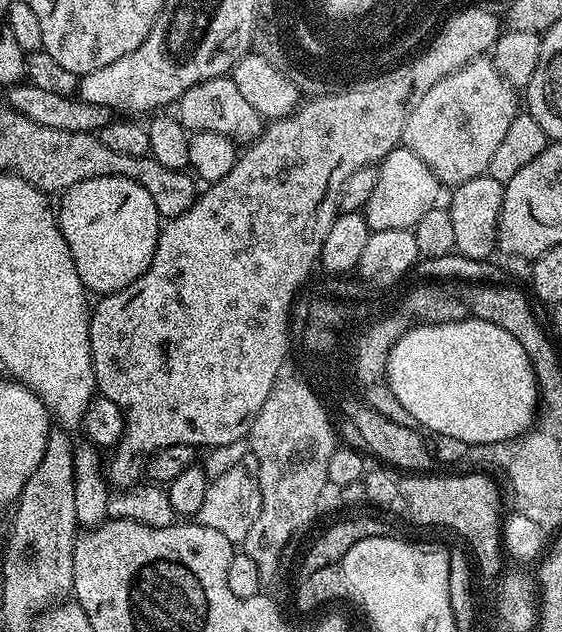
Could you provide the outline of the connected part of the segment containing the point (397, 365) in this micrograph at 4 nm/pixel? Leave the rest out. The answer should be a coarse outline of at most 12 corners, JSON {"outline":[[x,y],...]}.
{"outline":[[463,317],[395,341],[385,381],[415,424],[516,438],[540,400],[507,330]]}

